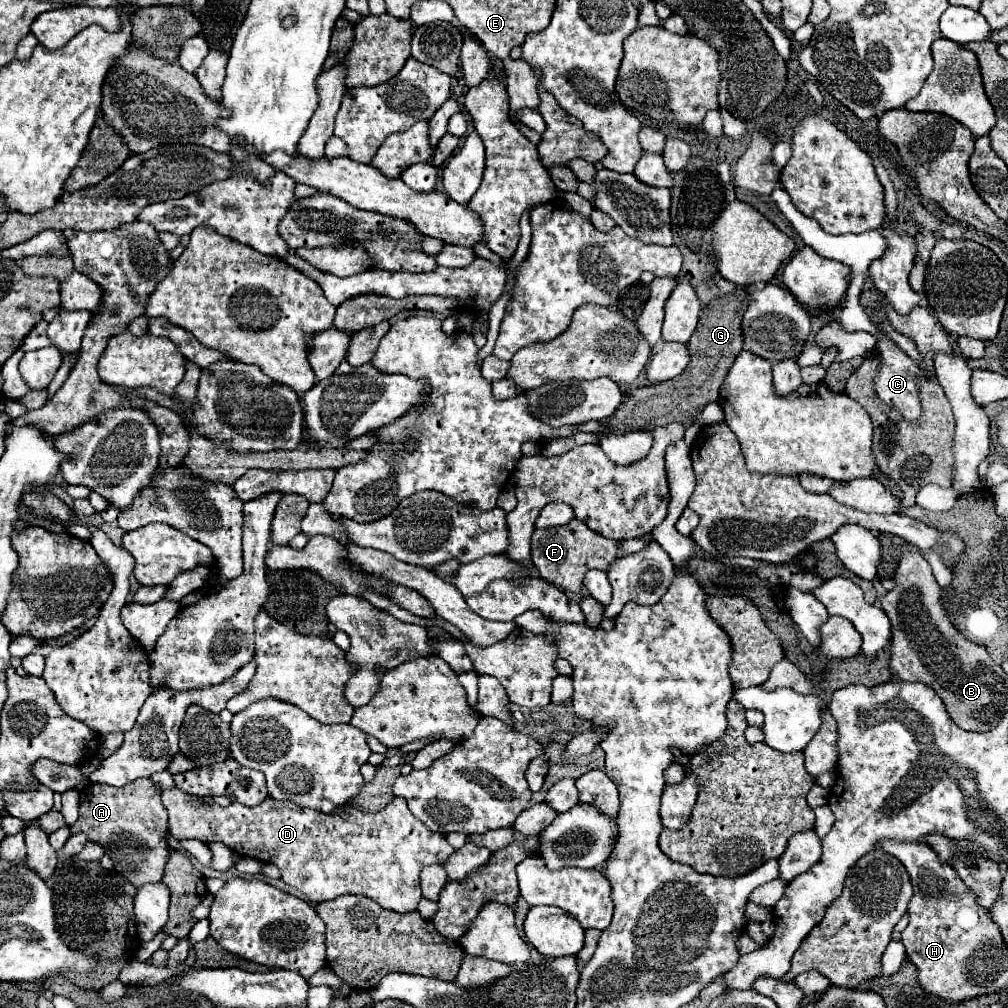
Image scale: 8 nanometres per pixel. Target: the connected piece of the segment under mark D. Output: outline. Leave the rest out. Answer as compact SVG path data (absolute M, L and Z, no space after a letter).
M180 789L164 791L162 803L168 811L168 831L178 841L222 841L242 857L276 863L282 871L282 879L298 887L312 903L340 895L364 895L384 909L410 913L420 903L420 871L426 865L444 863L454 853L446 837L430 831L416 819L400 797L392 799L378 813L364 813L344 805L344 809L336 809L334 815L300 809L294 803L274 801L272 797L258 807L240 803L220 807L210 797L186 795Z

